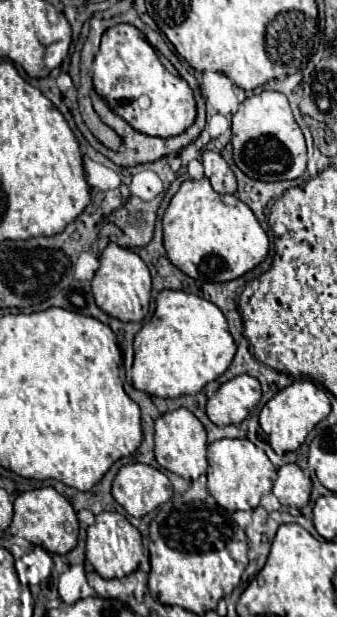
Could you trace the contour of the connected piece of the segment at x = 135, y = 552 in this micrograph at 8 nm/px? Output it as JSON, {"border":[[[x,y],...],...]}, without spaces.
{"border":[[[99,513],[95,517],[95,523],[87,529],[87,547],[85,557],[93,565],[93,569],[103,579],[115,579],[125,577],[133,573],[143,557],[143,545],[141,545],[141,533],[119,513]]]}

